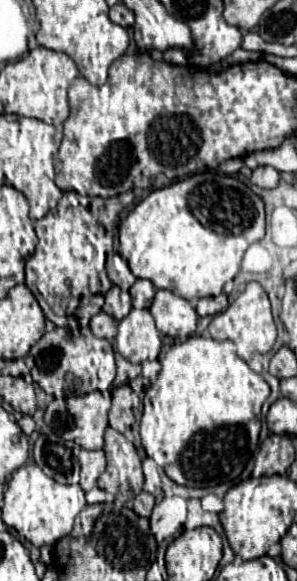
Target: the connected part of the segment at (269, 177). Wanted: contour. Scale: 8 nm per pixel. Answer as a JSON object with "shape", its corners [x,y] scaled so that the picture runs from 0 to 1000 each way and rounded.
{"shape":[[[862,287],[862,291],[848,294],[842,312],[848,312],[855,318],[882,322],[882,325],[916,325],[916,322],[936,318],[943,301],[936,301],[936,294],[929,294],[923,287]]]}

